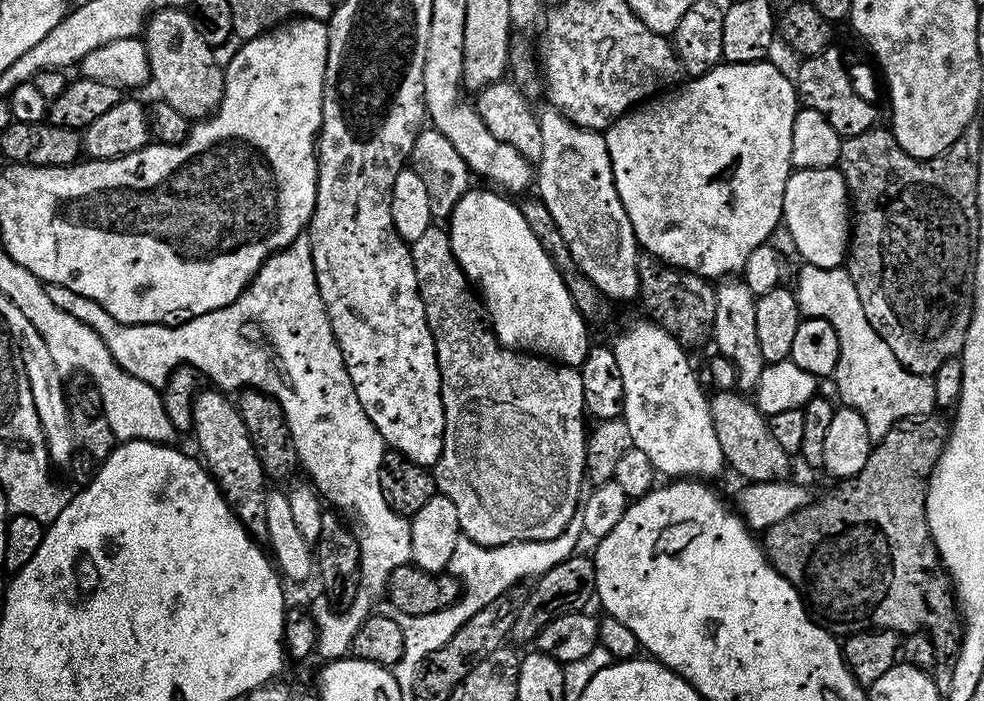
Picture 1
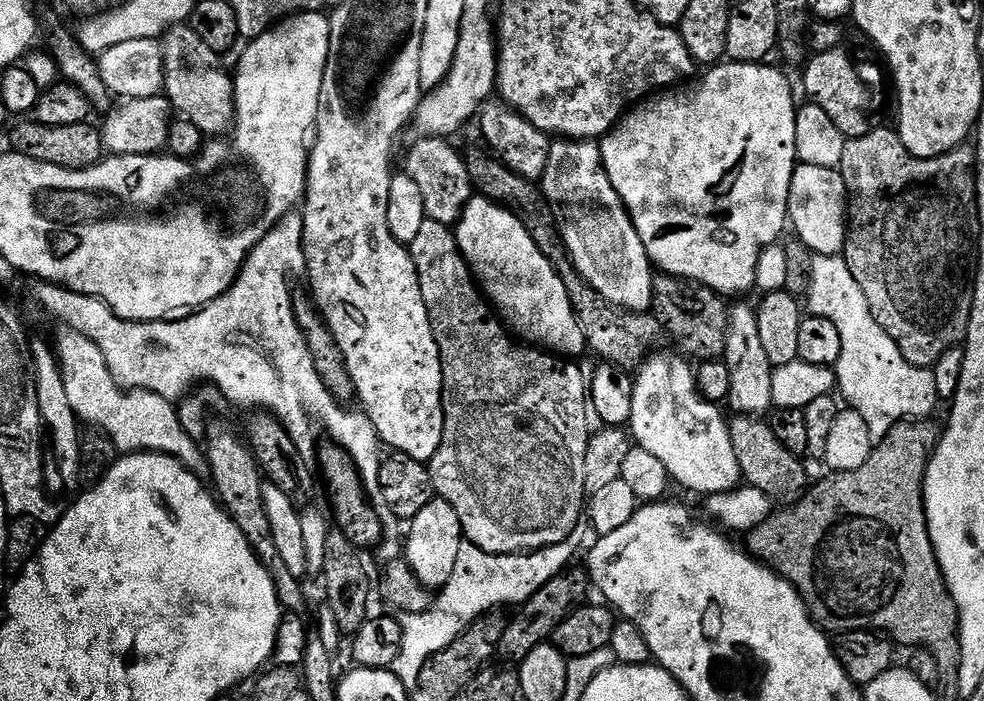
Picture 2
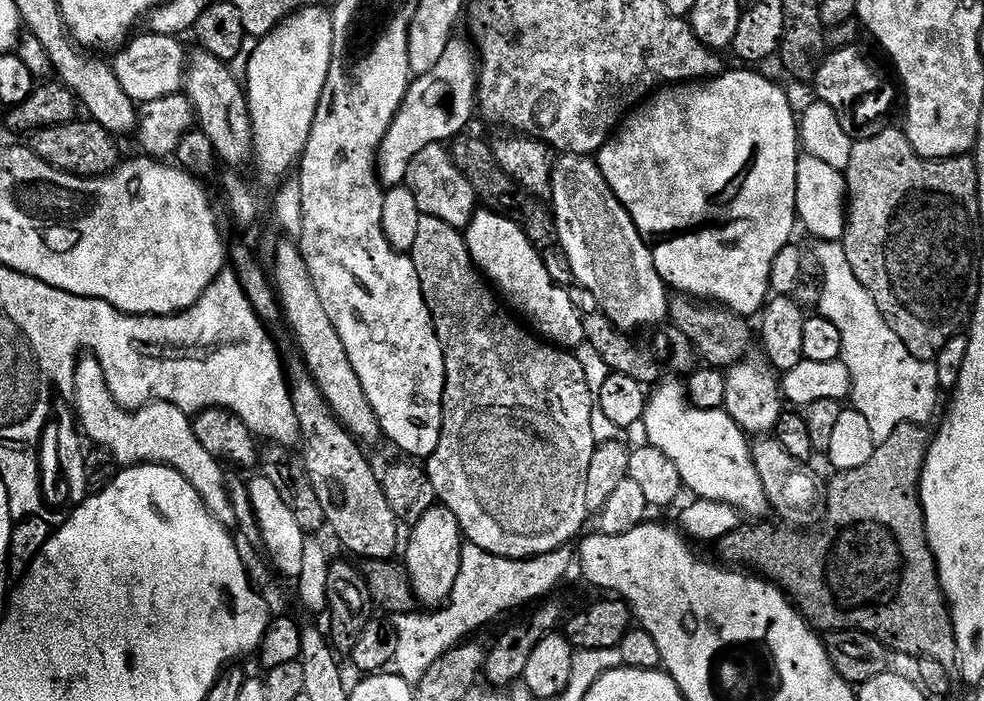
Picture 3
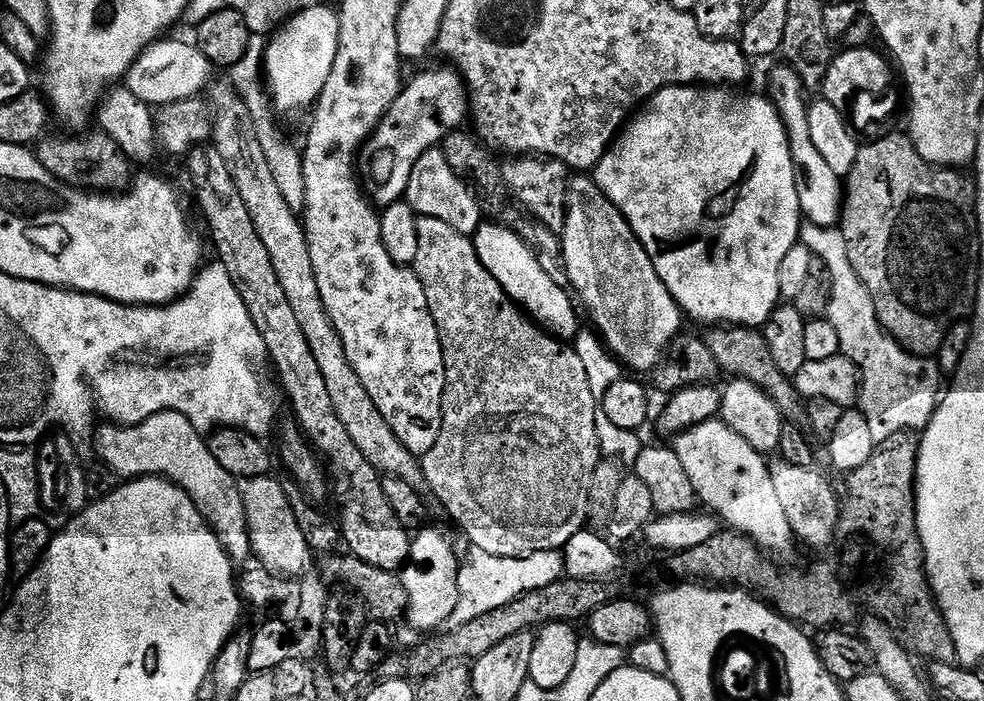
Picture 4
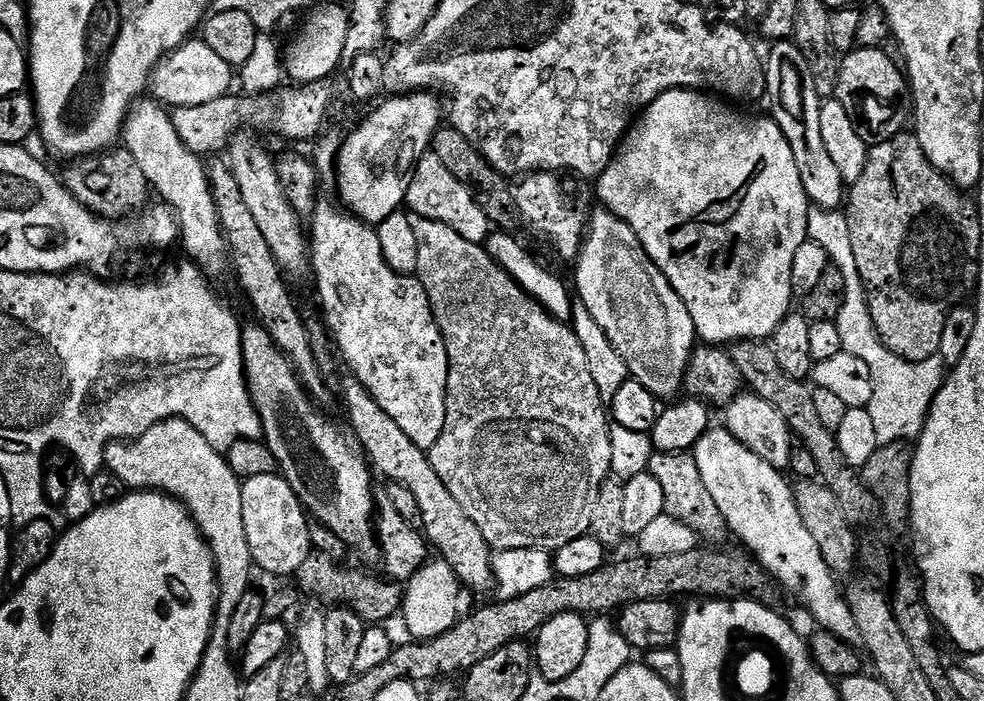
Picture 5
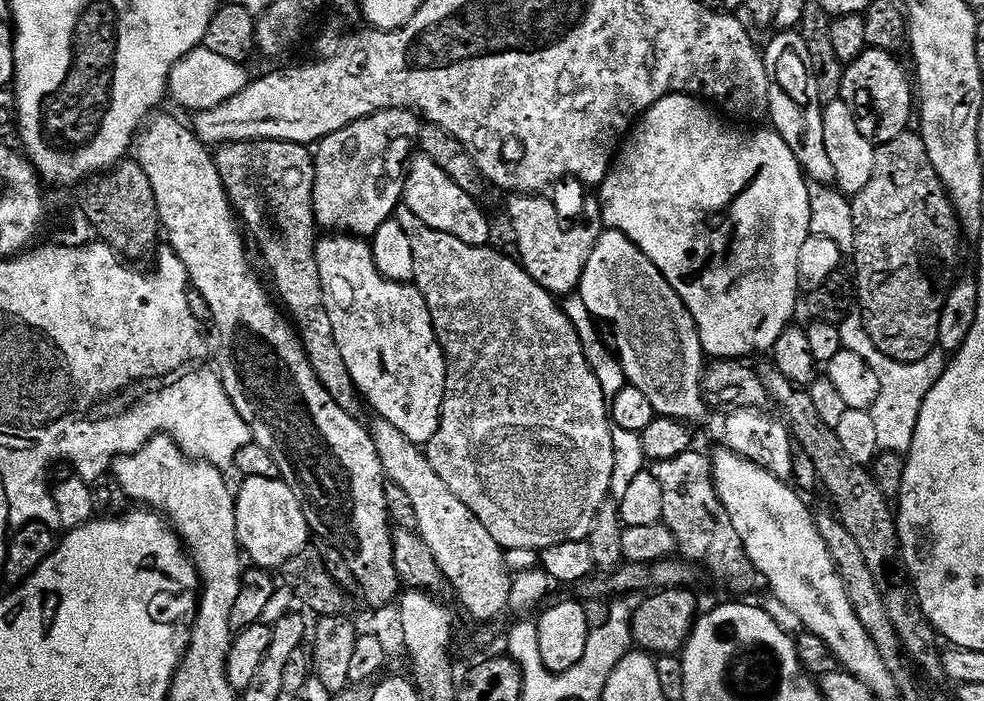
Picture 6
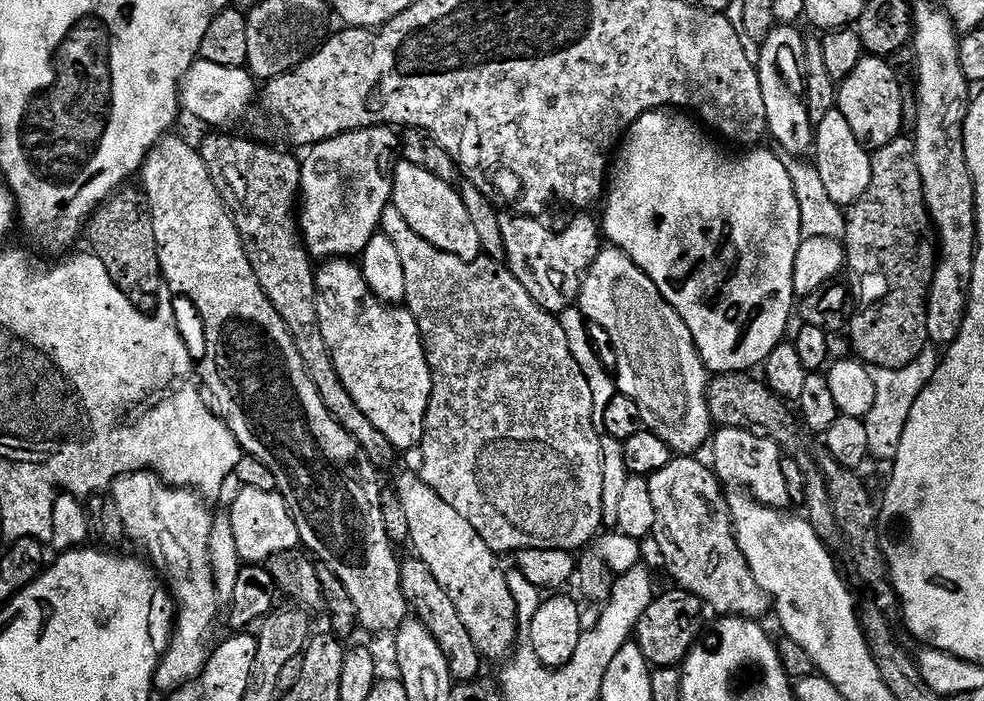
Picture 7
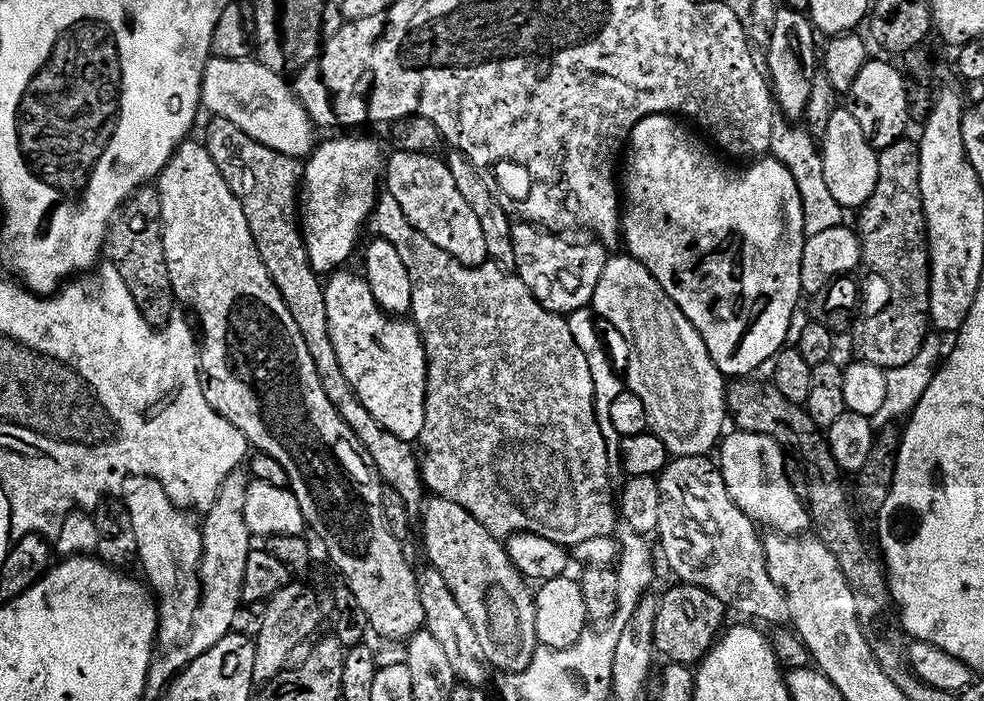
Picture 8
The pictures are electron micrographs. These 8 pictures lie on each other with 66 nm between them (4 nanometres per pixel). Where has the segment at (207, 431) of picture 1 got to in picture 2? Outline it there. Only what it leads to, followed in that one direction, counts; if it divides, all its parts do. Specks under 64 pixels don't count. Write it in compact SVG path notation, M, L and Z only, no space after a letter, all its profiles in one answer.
M213 431L206 441L206 468L207 471L212 471L211 487L221 508L236 523L238 530L242 530L258 562L270 574L276 597L280 599L281 609L292 614L303 613L305 611L304 588L300 585L303 583L301 577L290 574L290 570L286 570L286 562L282 562L282 554L278 554L278 546L274 546L274 530L270 530L266 502L262 502L262 490L266 481L260 467L256 464L256 459L252 456L252 449L241 437L239 440L232 432Z

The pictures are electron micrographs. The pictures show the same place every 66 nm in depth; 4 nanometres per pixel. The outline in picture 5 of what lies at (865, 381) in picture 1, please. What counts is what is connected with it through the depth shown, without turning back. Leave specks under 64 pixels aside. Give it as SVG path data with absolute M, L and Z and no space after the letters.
M813 207L808 213L808 239L818 242L818 246L826 250L829 261L844 279L844 301L840 304L840 313L835 313L834 319L838 334L842 334L844 351L854 354L854 358L862 358L862 362L870 366L872 393L867 410L874 422L874 430L878 433L878 442L880 445L899 444L919 437L928 421L932 399L939 394L946 379L944 361L939 355L934 355L922 362L910 362L893 354L880 340L868 309L868 293L858 274L858 262L854 262L850 226L843 211Z

